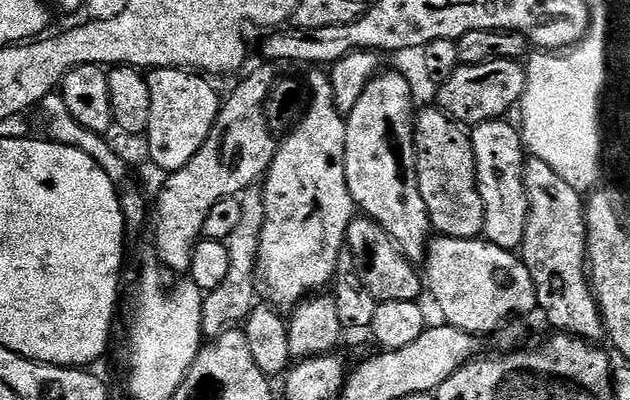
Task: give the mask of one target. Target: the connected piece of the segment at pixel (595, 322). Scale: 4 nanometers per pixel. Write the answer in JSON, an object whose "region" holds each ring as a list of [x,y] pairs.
{"region":[[[530,157],[521,175],[527,188],[529,215],[519,257],[527,272],[531,272],[538,307],[545,309],[545,318],[554,331],[586,340],[604,339],[605,322],[587,273],[589,233],[585,227],[587,202],[582,191],[571,188],[551,164],[543,164],[538,158]]]}

